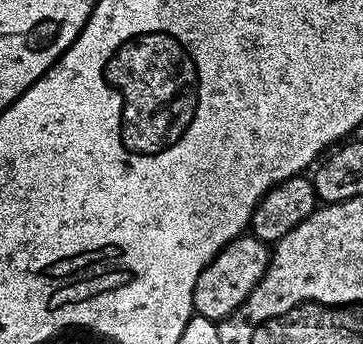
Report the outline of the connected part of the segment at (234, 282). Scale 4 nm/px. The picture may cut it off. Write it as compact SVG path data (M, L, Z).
M244 234L230 240L226 246L211 259L209 266L201 270L201 276L197 278L197 286L193 286L193 306L195 307L194 315L204 316L213 321L224 320L229 314L233 314L249 298L251 291L259 285L261 278L267 269L267 263L271 261L271 253L268 245L250 234Z

